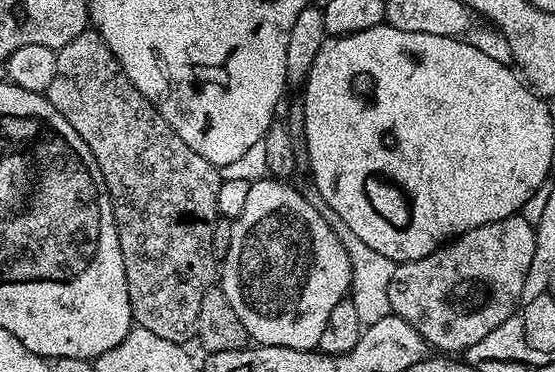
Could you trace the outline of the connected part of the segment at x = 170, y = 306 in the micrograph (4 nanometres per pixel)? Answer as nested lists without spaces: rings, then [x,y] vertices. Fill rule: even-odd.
[[[87,28],[84,32],[80,32],[80,36],[76,36],[76,40],[68,40],[68,44],[64,44],[57,52],[56,76],[52,76],[52,84],[48,84],[44,96],[50,101],[52,108],[56,108],[56,112],[60,112],[60,116],[64,116],[64,120],[68,120],[68,124],[72,124],[72,128],[76,128],[76,132],[80,132],[80,140],[84,140],[84,144],[88,144],[92,156],[96,156],[96,164],[100,164],[100,172],[104,176],[106,187],[110,190],[110,203],[114,209],[114,223],[120,240],[120,252],[124,256],[124,276],[128,284],[128,300],[132,304],[134,321],[137,325],[148,328],[148,332],[153,332],[155,336],[160,336],[164,340],[172,340],[179,344],[189,343],[189,338],[195,337],[198,328],[200,304],[204,300],[204,292],[208,292],[208,288],[215,285],[216,282],[214,229],[220,217],[216,195],[220,193],[220,184],[222,183],[219,167],[204,160],[204,156],[196,156],[196,152],[192,152],[192,148],[188,148],[188,144],[184,144],[184,140],[180,140],[180,136],[176,136],[176,132],[172,132],[168,120],[164,120],[164,116],[160,116],[160,112],[156,112],[152,103],[139,92],[136,84],[132,84],[132,80],[128,80],[124,68],[116,60],[116,56],[112,56],[112,48],[108,48],[108,44],[104,44],[104,40],[97,30]]]

